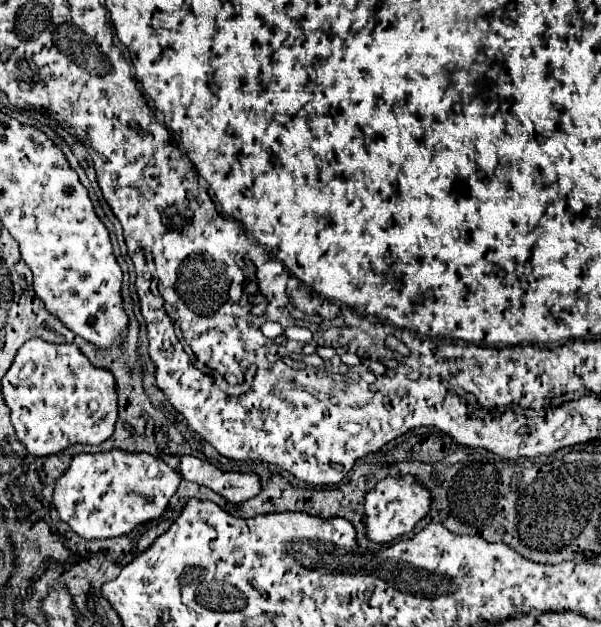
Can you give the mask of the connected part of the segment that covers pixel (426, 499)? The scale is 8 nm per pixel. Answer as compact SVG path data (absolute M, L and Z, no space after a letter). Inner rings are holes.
M411 474L397 476L397 478L383 478L365 494L363 502L363 524L365 524L365 536L371 542L387 544L393 538L399 538L413 530L413 526L427 516L431 510L431 492Z

